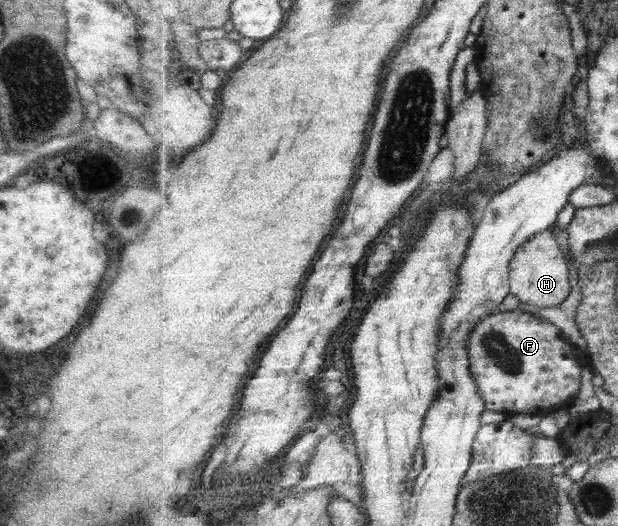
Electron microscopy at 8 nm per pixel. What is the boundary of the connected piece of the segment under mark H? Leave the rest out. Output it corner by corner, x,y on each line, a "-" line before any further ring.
553,229
535,234
524,245
520,245
509,266
511,293
520,302
546,308
558,306
570,294
570,266
571,258
562,252
561,243

